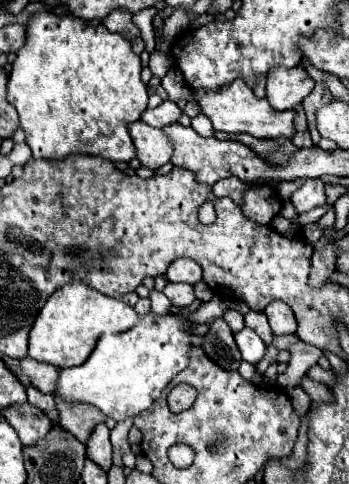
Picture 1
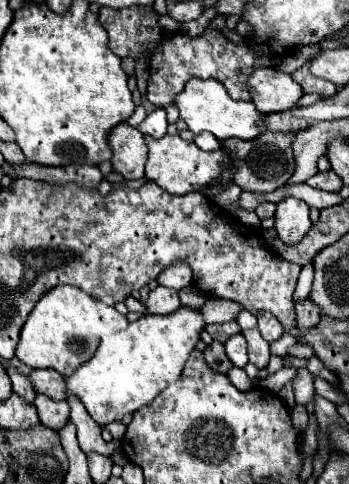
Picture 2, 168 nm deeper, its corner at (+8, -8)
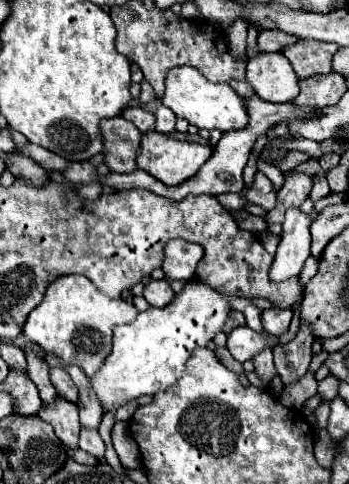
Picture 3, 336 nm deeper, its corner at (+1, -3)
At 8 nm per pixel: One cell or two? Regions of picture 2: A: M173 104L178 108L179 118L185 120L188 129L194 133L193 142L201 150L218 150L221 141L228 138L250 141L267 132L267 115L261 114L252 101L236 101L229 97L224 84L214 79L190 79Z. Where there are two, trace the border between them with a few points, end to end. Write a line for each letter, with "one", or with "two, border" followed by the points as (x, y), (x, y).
A: two, border (194, 135), (208, 131), (220, 141)

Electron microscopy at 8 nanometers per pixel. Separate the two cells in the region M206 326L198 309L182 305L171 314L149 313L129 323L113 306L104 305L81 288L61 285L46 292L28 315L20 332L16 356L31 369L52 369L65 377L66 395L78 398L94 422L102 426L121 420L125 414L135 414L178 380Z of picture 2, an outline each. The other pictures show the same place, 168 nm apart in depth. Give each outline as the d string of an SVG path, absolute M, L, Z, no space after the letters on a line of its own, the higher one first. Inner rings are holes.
M57 286L46 292L28 315L20 332L16 356L31 369L52 369L67 377L92 358L104 335L120 332L128 324L125 315L92 298L81 288Z
M182 305L171 314L142 315L126 329L100 339L92 358L65 377L66 395L78 398L101 426L119 421L125 414L133 415L180 378L206 326L198 309Z

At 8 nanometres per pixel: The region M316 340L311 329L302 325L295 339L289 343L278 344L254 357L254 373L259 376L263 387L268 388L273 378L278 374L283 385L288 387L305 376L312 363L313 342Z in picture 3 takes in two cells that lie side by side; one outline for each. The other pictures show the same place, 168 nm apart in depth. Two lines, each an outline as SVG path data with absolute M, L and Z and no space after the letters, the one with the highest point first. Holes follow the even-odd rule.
M302 325L295 335L295 339L286 345L278 344L271 347L276 372L285 387L299 381L310 369L312 357L314 357L312 346L315 340L311 329Z
M272 348L258 352L257 356L252 360L254 363L254 373L259 376L263 387L267 389L273 378L278 374L274 364Z

